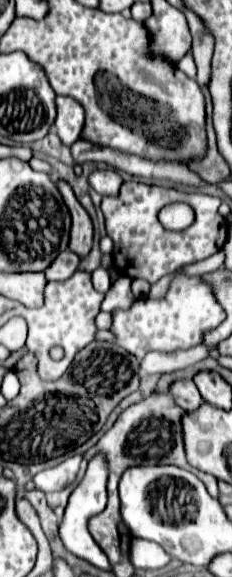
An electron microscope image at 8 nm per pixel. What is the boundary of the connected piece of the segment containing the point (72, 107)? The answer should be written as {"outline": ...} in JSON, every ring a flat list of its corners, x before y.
{"outline":[[57,97,55,131,63,145,73,145,79,139,83,121,83,107,77,101,73,101,73,97]]}

